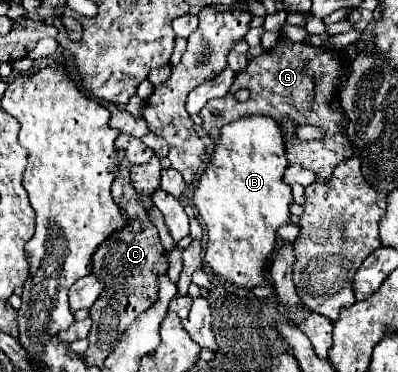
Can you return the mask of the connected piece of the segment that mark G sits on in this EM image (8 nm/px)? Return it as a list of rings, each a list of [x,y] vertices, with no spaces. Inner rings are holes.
[[[278,36],[278,42],[272,50],[266,50],[264,54],[256,56],[248,62],[246,70],[236,74],[236,80],[230,88],[230,92],[224,98],[214,98],[206,102],[206,106],[200,110],[202,128],[212,138],[220,138],[220,128],[228,124],[230,120],[238,120],[242,116],[250,114],[264,114],[276,120],[276,124],[282,128],[282,120],[290,118],[294,124],[294,132],[302,126],[316,126],[324,132],[324,138],[320,140],[302,140],[294,134],[294,138],[284,138],[286,142],[286,158],[288,164],[304,166],[312,172],[316,172],[316,182],[330,182],[334,168],[356,154],[354,146],[344,134],[342,120],[346,114],[342,110],[336,110],[332,104],[338,102],[338,92],[346,84],[346,78],[350,74],[348,62],[342,58],[340,50],[332,50],[326,46],[312,46],[308,42],[292,42],[286,36]],[[238,88],[248,88],[252,92],[250,100],[240,104],[234,98],[234,92]]]

